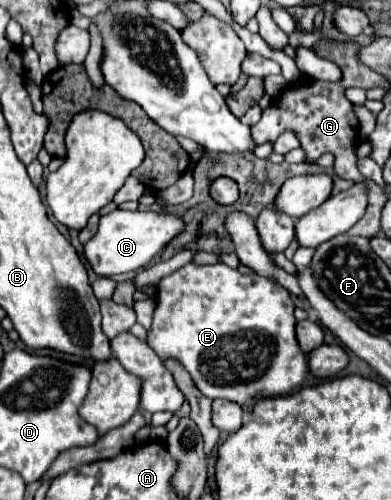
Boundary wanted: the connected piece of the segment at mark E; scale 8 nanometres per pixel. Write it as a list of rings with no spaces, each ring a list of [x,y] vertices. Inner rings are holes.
[[[187,263],[185,267],[181,267],[179,271],[171,273],[169,277],[163,277],[157,285],[157,311],[155,311],[155,317],[153,317],[153,327],[149,331],[149,337],[147,337],[147,345],[161,357],[175,357],[183,363],[183,367],[191,373],[197,389],[211,397],[211,399],[229,399],[229,401],[235,401],[239,405],[247,403],[249,399],[255,399],[255,397],[277,397],[277,395],[285,395],[285,393],[293,393],[301,387],[301,383],[309,377],[309,355],[305,351],[301,351],[299,343],[297,343],[297,335],[295,335],[295,305],[289,297],[289,291],[283,289],[279,283],[273,283],[269,281],[267,277],[261,277],[261,275],[241,275],[239,271],[227,267],[225,263],[215,263],[215,265],[205,265],[205,267],[197,267],[193,263]]]

